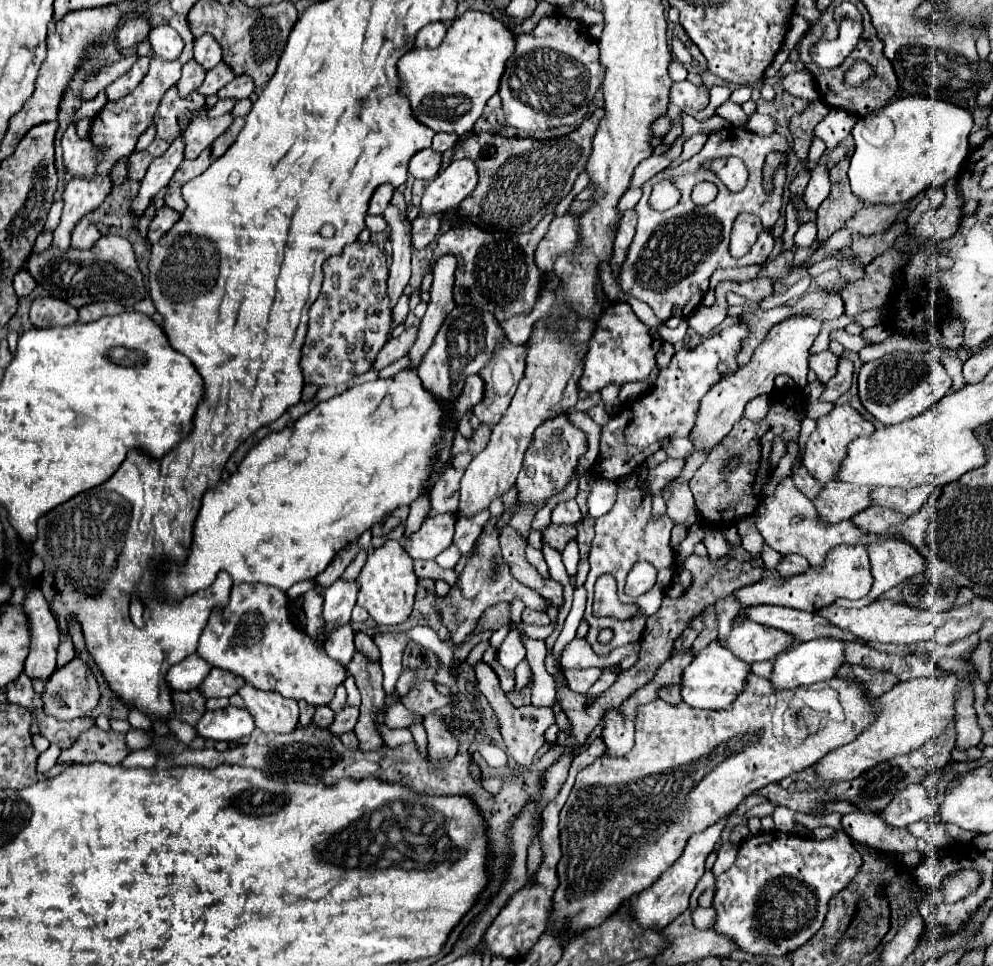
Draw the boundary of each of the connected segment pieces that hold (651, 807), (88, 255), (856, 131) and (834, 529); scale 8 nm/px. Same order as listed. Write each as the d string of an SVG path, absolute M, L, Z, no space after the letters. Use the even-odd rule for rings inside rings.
M755 674L749 676L747 688L743 690L743 694L737 696L737 700L727 708L727 710L707 710L701 708L691 708L685 702L679 702L677 706L663 702L663 700L653 700L649 704L639 706L639 714L635 718L635 746L627 756L621 758L609 758L607 754L603 754L601 758L597 758L593 764L589 764L587 768L583 768L577 774L575 786L559 814L559 830L561 830L561 850L563 856L557 864L557 874L559 874L559 888L555 890L553 896L553 914L549 920L549 926L569 918L569 926L567 926L567 936L573 936L577 932L583 932L585 928L593 928L603 924L625 900L629 900L631 896L643 892L647 886L651 886L657 876L667 870L677 856L681 856L685 842L691 834L695 832L703 832L705 828L709 828L711 824L715 824L719 818L723 818L727 812L733 812L741 800L749 794L753 794L755 790L771 784L771 782L779 782L785 776L791 776L807 766L813 766L815 762L819 762L825 754L829 754L831 750L855 740L859 736L859 732L863 728L869 728L875 722L879 708L875 708L875 700L869 696L869 690L865 686L859 686L857 682L851 680L839 680L833 678L829 682L821 682L815 686L799 686L799 688L791 688L791 690L783 690L783 692L775 692L775 686L765 680L759 678Z
M101 236L91 250L69 248L67 252L57 252L47 248L41 254L31 256L27 270L57 298L69 302L75 308L81 308L91 302L111 300L133 308L139 300L145 298L145 276L137 266L137 256L133 244L121 236Z
M909 96L895 100L879 110L879 114L869 114L859 118L851 130L855 140L855 152L851 156L849 168L849 182L855 196L867 204L875 206L891 206L899 202L909 202L921 192L929 190L931 186L943 186L947 180L953 180L959 174L959 168L969 152L969 132L973 126L973 118L967 110L933 100L933 98L919 98Z
M791 476L781 480L771 500L763 500L759 504L755 516L757 516L757 528L761 536L773 550L785 556L799 554L807 558L813 568L821 568L825 564L825 556L831 548L839 546L841 542L855 544L857 538L865 538L869 534L859 530L859 526L853 520L843 520L839 524L823 524L823 520L815 520L815 508L811 508L811 500L797 490ZM793 518L799 518L799 522L793 522Z

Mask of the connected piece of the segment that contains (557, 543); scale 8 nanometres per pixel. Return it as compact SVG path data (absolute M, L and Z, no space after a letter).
M549 524L543 532L543 544L549 544L555 550L563 550L565 544L577 536L575 526L557 526L557 524Z

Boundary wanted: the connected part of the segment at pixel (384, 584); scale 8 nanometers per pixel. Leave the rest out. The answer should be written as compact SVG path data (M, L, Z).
M387 540L383 546L375 548L369 556L367 562L357 576L359 584L359 594L357 594L357 606L363 606L369 616L377 624L399 624L407 620L413 608L413 598L417 590L417 576L413 572L413 560L403 552L401 542L397 540Z

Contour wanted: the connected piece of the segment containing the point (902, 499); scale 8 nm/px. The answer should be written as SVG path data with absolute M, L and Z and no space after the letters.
M919 486L919 488L875 488L871 498L873 504L879 506L887 506L893 508L897 512L903 512L907 516L913 516L915 512L919 512L919 508L923 508L923 504L933 498L933 496L941 496L943 486L933 488L933 486Z

